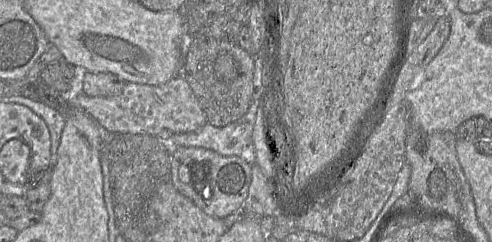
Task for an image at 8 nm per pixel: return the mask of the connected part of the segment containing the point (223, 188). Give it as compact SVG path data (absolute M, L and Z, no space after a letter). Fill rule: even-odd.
M172 147L170 181L174 187L185 197L189 198L197 207L207 215L218 219L224 219L230 214L240 213L244 201L247 198L251 184L252 166L240 156L222 156L211 149L203 147ZM181 165L191 168L192 182L185 183L179 178ZM193 172L209 173L209 185L203 186L200 178L195 175L195 181L203 191L203 196L196 195L193 189Z

